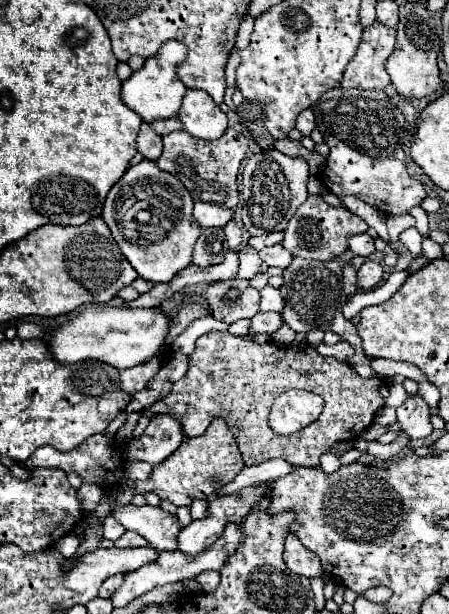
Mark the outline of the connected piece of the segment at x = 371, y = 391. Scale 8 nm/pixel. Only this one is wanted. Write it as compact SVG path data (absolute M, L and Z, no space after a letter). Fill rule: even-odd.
M229 332L203 334L197 340L197 346L195 346L193 354L189 356L187 374L177 384L173 384L173 390L169 392L169 396L159 400L157 404L153 404L153 408L147 408L145 412L149 412L151 416L155 416L155 414L181 416L181 424L185 424L185 436L189 436L189 438L191 436L201 436L205 432L205 428L211 424L211 420L221 416L221 418L225 418L225 422L229 424L229 428L237 436L237 444L239 444L239 450L243 454L245 466L257 466L257 464L261 464L265 460L271 460L271 458L283 458L293 466L311 468L311 466L317 466L317 458L333 442L357 440L363 434L363 430L373 424L375 414L385 406L385 400L389 396L389 386L387 386L387 382L383 378L379 378L379 376L363 378L347 362L317 356L315 348L309 346L309 344L303 344L303 346L291 350L291 346L277 346L273 342L255 344L251 340L251 336L253 334L233 336ZM289 388L301 388L301 390L315 392L315 394L323 396L325 410L323 410L323 416L319 416L307 428L303 428L303 430L299 430L295 434L289 434L289 436L281 436L281 434L275 434L271 430L269 412L271 412L271 406L273 406L275 398L279 394L283 394L285 390L289 390Z

